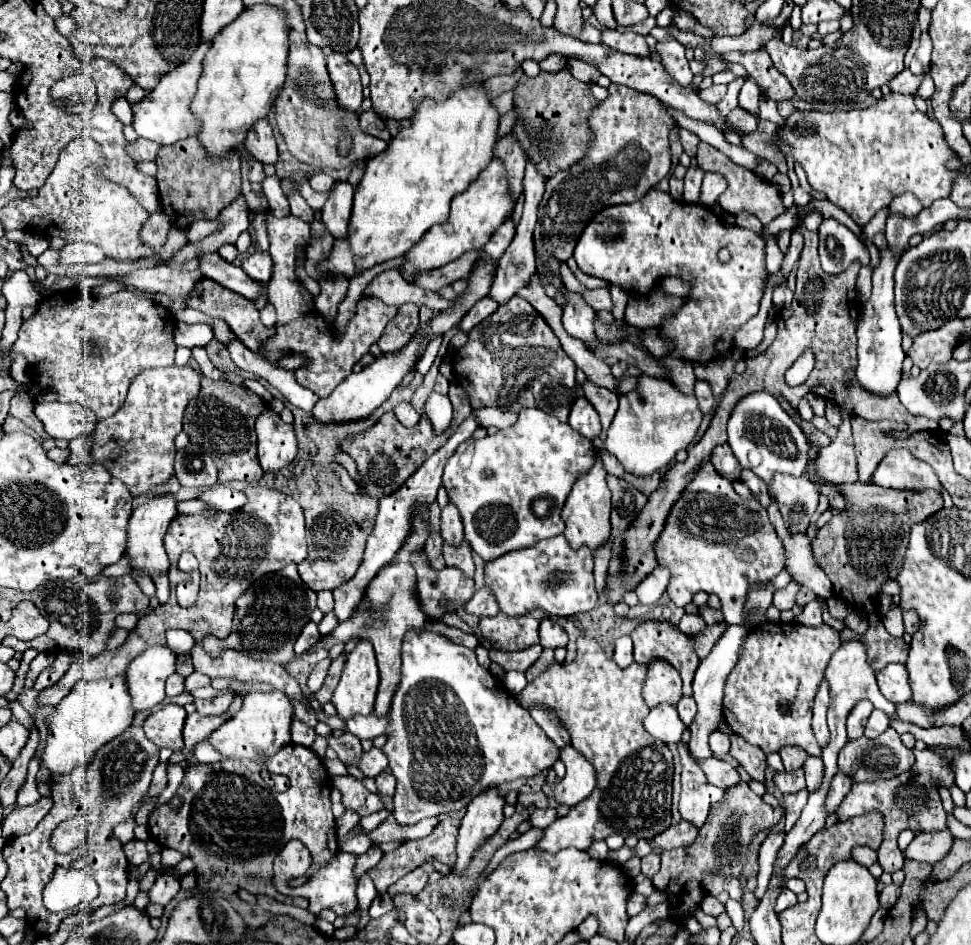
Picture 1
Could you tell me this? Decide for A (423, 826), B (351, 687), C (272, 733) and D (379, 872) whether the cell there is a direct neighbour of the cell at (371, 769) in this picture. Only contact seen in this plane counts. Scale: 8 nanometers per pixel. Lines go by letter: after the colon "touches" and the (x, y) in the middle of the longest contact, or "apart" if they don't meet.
A: apart
B: apart
C: apart
D: apart

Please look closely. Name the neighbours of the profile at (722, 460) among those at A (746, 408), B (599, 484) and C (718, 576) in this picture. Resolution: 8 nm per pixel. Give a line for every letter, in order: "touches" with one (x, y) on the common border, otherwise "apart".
A: touches (734, 455)
B: apart
C: touches (714, 468)

